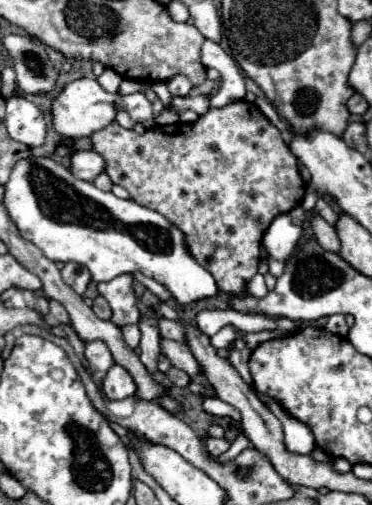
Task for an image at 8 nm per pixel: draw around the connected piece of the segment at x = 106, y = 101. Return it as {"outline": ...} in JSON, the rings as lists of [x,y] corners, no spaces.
{"outline":[[[77,79],[67,83],[61,93],[51,101],[51,117],[53,117],[53,129],[69,139],[75,137],[87,137],[105,125],[109,125],[116,117],[116,106],[125,107],[133,121],[143,121],[145,127],[151,127],[153,121],[153,109],[149,99],[143,93],[133,95],[119,95],[118,93],[107,93],[101,89],[97,79]]]}

